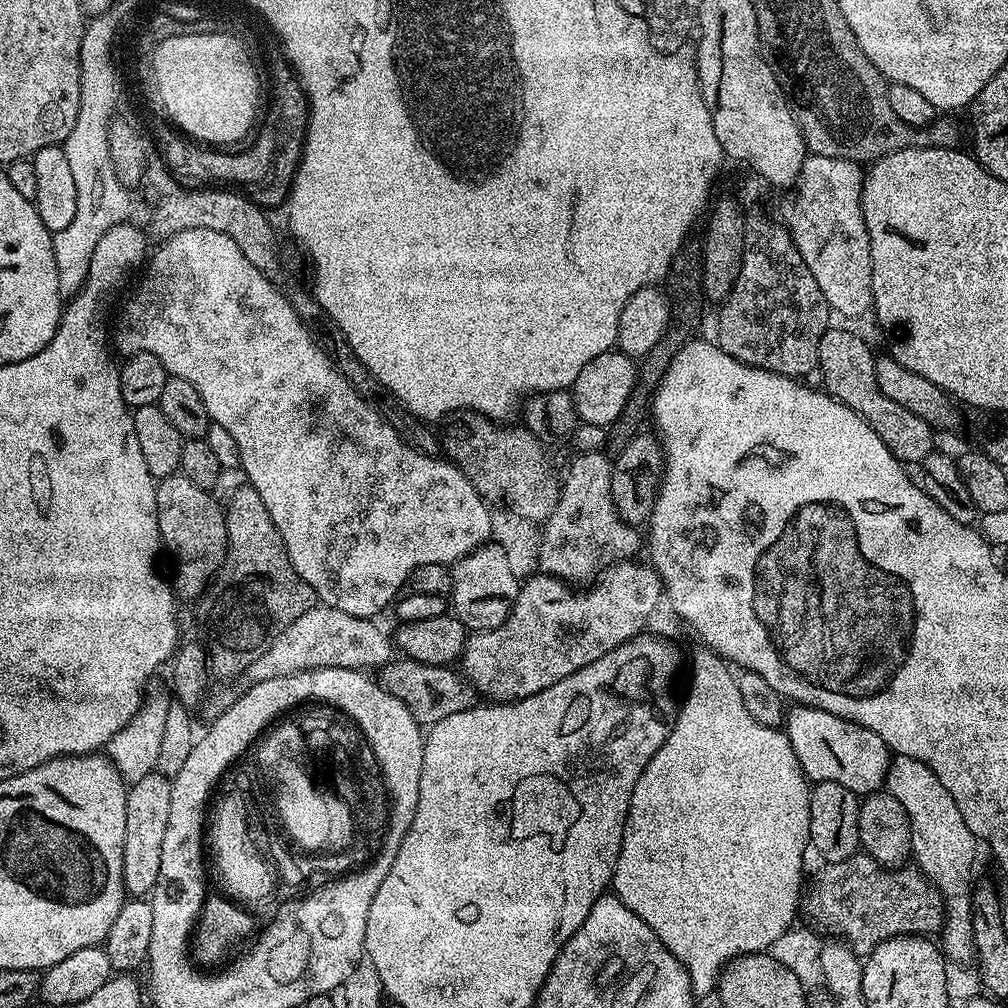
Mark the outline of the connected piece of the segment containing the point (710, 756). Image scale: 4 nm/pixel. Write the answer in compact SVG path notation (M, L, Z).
M701 647L699 651L695 654L695 661L692 664L692 681L688 684L688 697L685 700L683 697L679 705L676 723L673 724L666 742L662 742L658 754L654 754L646 770L642 770L642 778L638 778L634 794L630 794L624 837L610 885L614 895L623 904L630 906L630 910L634 910L634 914L638 914L638 918L642 918L642 922L646 922L646 926L650 926L650 930L658 934L658 938L668 947L670 954L674 954L674 958L682 962L692 983L693 993L697 997L717 991L720 971L731 960L739 956L748 956L752 952L767 953L772 944L795 925L792 923L796 920L796 911L799 913L802 908L800 879L804 876L804 851L809 851L810 848L810 781L804 775L802 766L794 754L794 746L790 746L787 731L755 721L753 715L746 710L733 669L711 648Z

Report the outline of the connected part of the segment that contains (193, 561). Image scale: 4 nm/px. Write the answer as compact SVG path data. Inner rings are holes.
M183 474L165 476L156 485L162 548L172 555L172 564L176 569L170 575L170 583L181 601L196 602L205 595L228 553L228 531L224 521L226 512L212 495L209 489L194 486L194 482Z

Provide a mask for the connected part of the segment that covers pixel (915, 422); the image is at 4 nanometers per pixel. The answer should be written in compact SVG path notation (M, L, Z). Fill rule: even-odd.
M829 326L820 339L820 359L818 372L824 375L823 387L829 396L838 402L850 406L854 414L858 414L882 438L884 445L890 449L897 460L905 465L919 465L934 451L932 436L934 430L918 414L910 414L898 406L891 398L886 398L882 390L878 390L878 378L876 377L876 356L868 349L868 344L860 336L855 336L848 328L836 328Z

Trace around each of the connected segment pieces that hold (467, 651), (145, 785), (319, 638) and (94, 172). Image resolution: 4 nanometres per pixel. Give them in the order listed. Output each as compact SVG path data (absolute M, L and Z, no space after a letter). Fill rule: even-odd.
M631 559L613 564L600 573L595 583L583 590L577 590L556 576L547 574L535 574L528 581L525 579L506 622L489 632L472 632L469 635L468 641L464 643L464 653L458 661L463 676L481 697L489 701L521 700L546 690L546 686L554 686L554 682L562 682L562 678L570 678L570 674L582 670L582 666L598 662L598 658L604 654L610 654L627 640L641 635L647 629L644 627L660 600L662 604L662 585L651 563L636 563L635 559Z
M159 771L151 772L135 781L128 788L126 798L126 842L122 846L122 878L124 890L129 897L144 898L151 893L158 882L158 870L162 870L162 842L166 839L166 822L170 822L170 794L172 793L171 779L166 775L160 776Z
M317 603L302 618L294 618L274 642L248 667L246 676L252 684L266 682L270 678L282 678L286 674L298 674L315 668L358 668L379 670L394 659L394 640L376 625L375 619L366 616L342 614L330 606Z
M85 36L80 47L80 65L86 73L80 77L80 97L78 98L78 122L74 130L64 139L63 149L70 161L70 171L74 186L78 186L78 202L74 210L74 219L66 230L55 233L52 238L54 262L58 266L58 286L61 293L75 294L84 287L90 258L94 258L94 246L98 246L102 234L110 226L118 226L129 219L132 212L132 200L128 197L129 185L122 183L114 170L110 158L110 138L108 137L108 112L116 96L116 80L109 64L109 47L103 38L92 40ZM100 72L101 76L88 76Z

